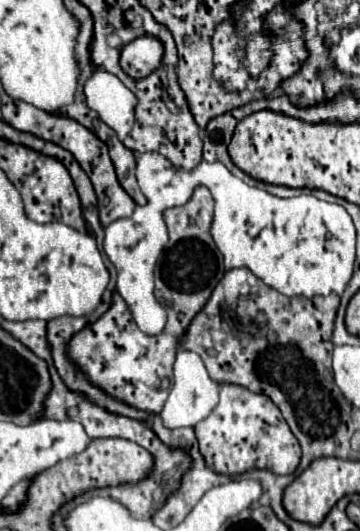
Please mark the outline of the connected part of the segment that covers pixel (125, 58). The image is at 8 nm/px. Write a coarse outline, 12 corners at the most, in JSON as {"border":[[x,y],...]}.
{"border":[[139,36],[121,50],[121,68],[145,78],[161,66],[163,42]]}

